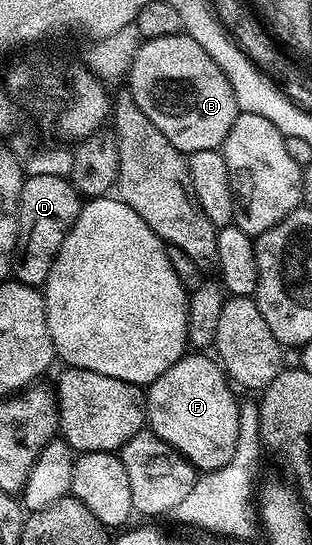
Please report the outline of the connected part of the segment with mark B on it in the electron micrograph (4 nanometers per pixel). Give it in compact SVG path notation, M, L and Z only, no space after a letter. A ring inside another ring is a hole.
M181 34L144 40L133 58L131 78L134 102L174 146L191 154L223 145L238 114L234 90L218 70L218 62L194 38Z

